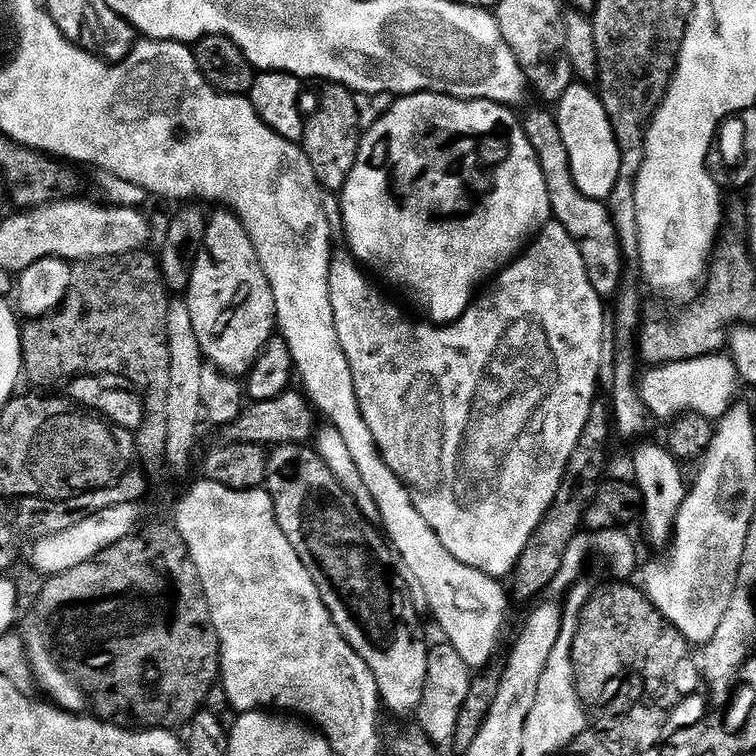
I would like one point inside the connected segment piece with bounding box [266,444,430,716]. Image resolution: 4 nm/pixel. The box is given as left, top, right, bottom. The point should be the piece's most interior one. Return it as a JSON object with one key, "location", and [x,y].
{"location":[349,561]}

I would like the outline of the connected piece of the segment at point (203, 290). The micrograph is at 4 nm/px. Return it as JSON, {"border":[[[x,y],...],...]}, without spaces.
{"border":[[[216,210],[213,216],[211,213],[207,217],[207,222],[204,245],[194,262],[190,286],[186,293],[190,319],[194,322],[194,334],[198,334],[205,361],[211,367],[225,372],[227,376],[244,378],[277,331],[274,294],[254,250],[254,242],[250,242],[250,234],[236,213],[231,210]]]}

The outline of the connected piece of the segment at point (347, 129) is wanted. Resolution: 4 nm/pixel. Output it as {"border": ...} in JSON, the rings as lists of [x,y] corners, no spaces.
{"border":[[[328,82],[321,88],[324,89],[320,92],[320,105],[313,116],[307,117],[304,126],[302,147],[321,189],[328,194],[340,194],[343,193],[350,178],[350,170],[354,170],[354,162],[358,158],[362,139],[362,109],[356,105],[357,97],[340,84]]]}

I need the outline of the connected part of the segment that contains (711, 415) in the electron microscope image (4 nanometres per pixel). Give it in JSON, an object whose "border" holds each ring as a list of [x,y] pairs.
{"border":[[[717,354],[693,360],[683,360],[663,366],[652,366],[640,380],[639,403],[647,408],[653,417],[672,422],[687,412],[702,415],[711,422],[718,422],[737,403],[736,391],[742,388],[738,370],[731,355]]]}

